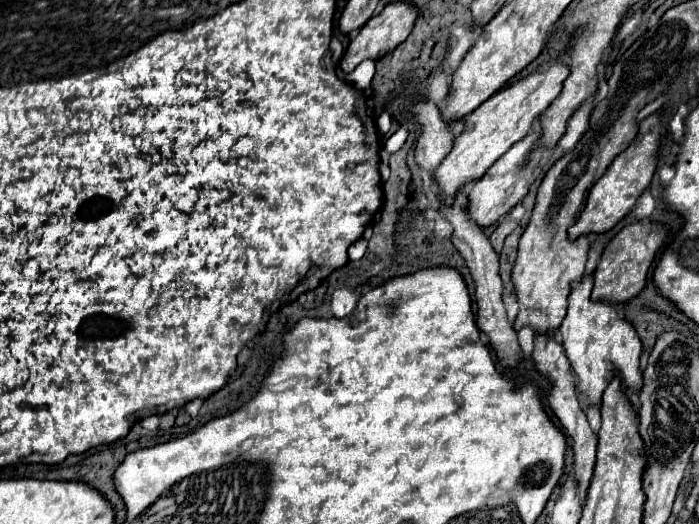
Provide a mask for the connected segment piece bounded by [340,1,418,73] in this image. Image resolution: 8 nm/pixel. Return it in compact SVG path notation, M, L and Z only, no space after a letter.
M402 1L402 3L390 3L382 9L382 13L378 13L376 17L372 17L356 35L356 39L350 41L348 45L348 51L346 55L342 57L340 61L340 69L344 73L352 73L356 69L356 65L360 65L364 59L380 59L384 57L386 53L390 53L392 49L396 49L402 41L406 41L406 37L410 35L412 27L414 27L414 21L418 17L418 11L408 3L408 1Z

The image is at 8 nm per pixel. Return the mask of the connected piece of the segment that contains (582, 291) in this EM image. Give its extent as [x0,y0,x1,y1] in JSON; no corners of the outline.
[558,275,642,407]

